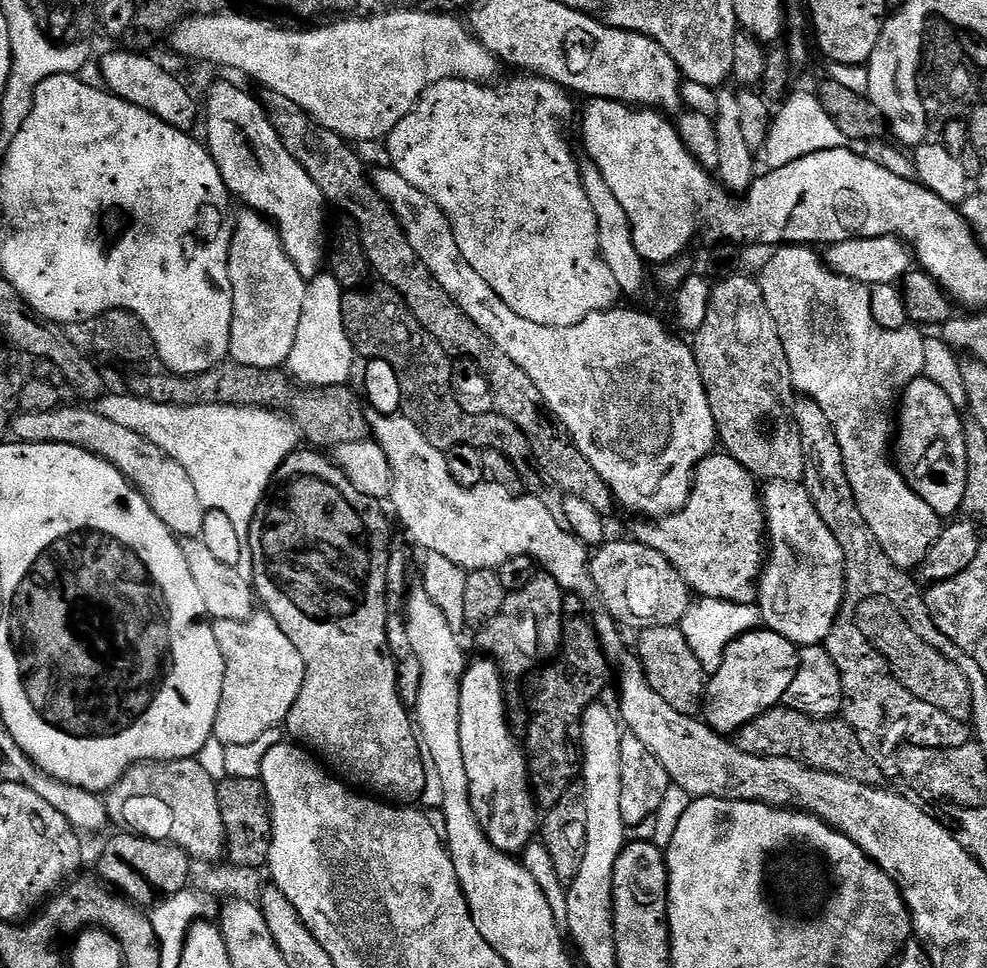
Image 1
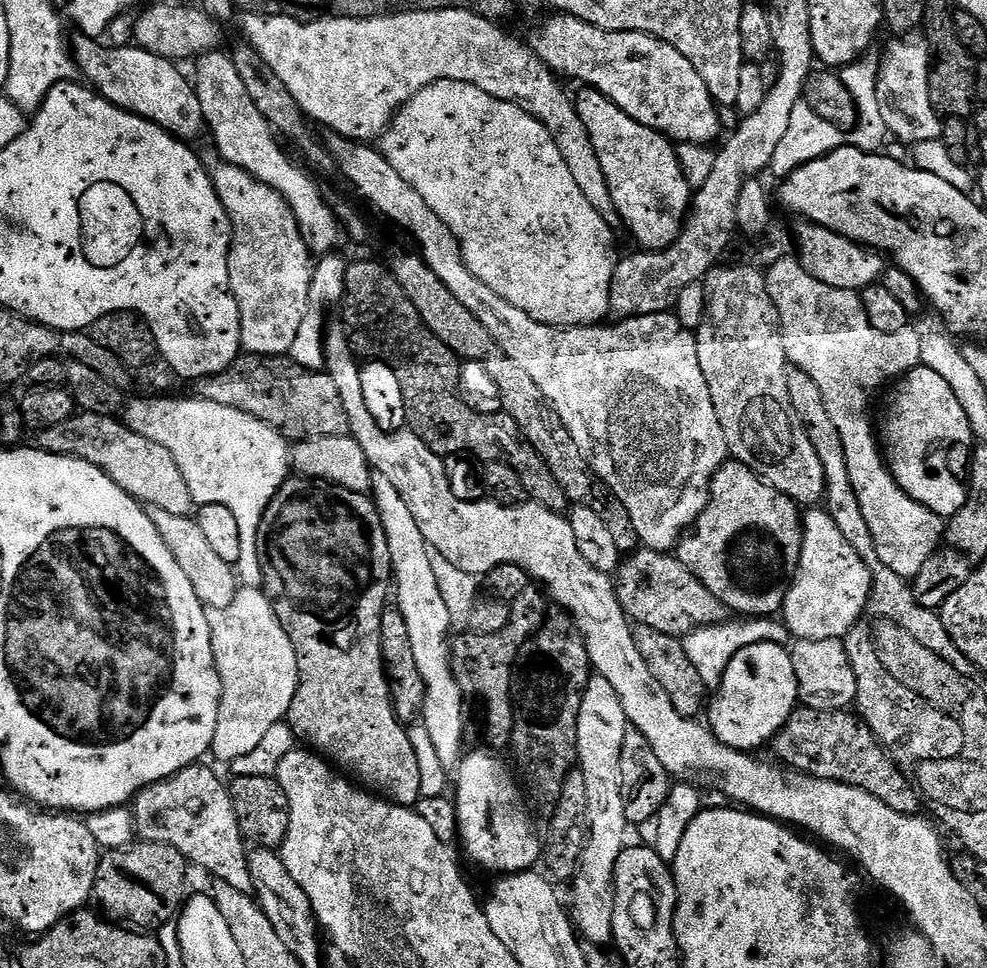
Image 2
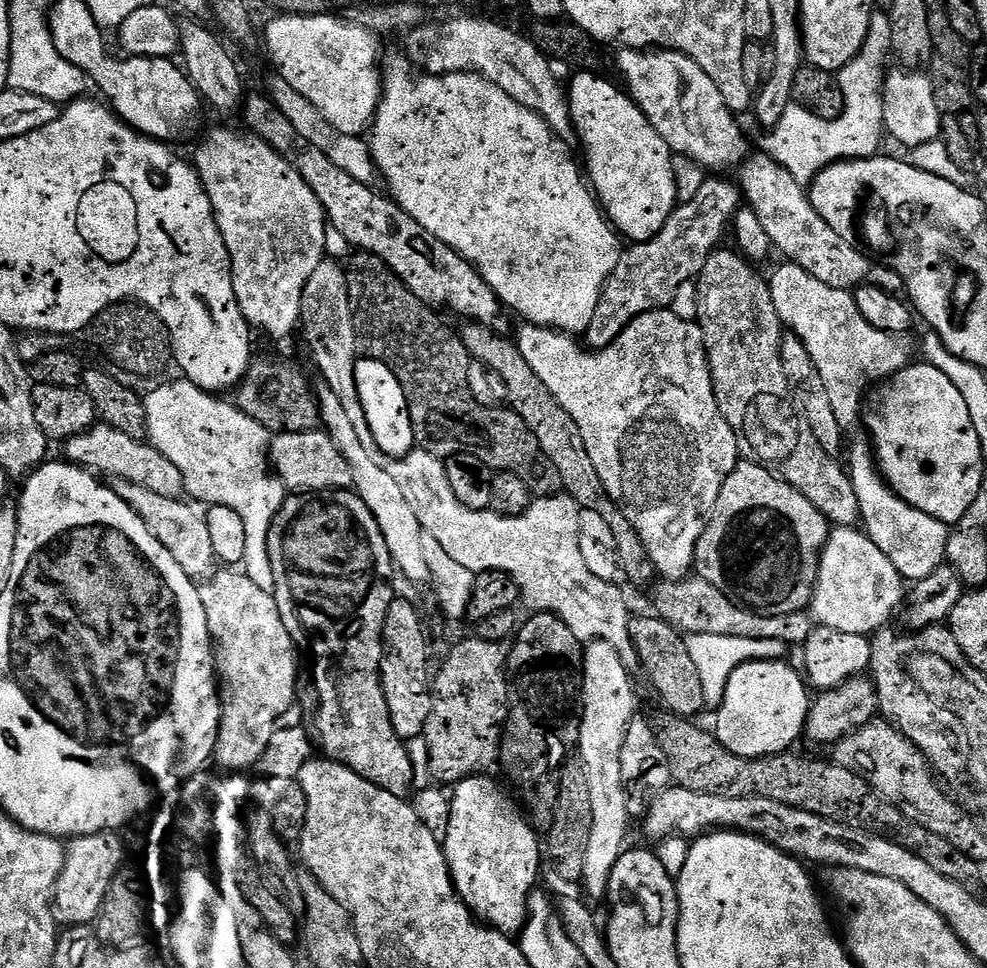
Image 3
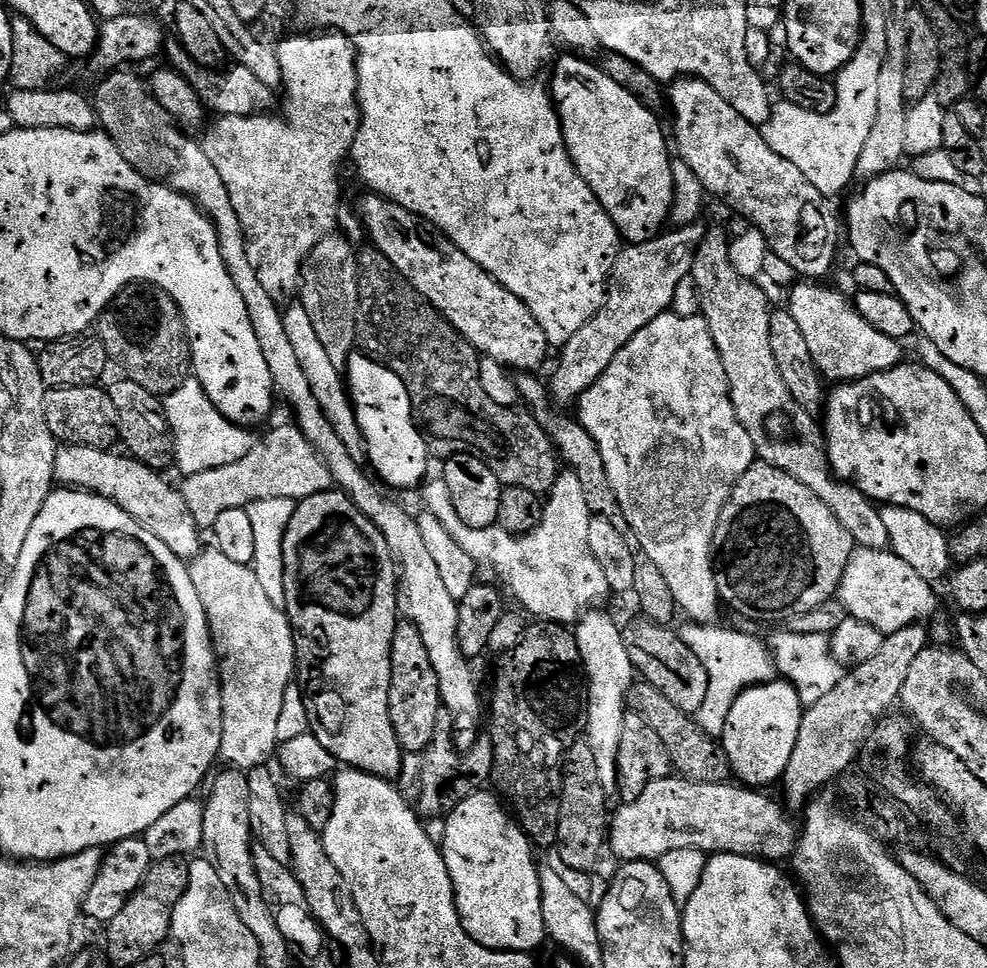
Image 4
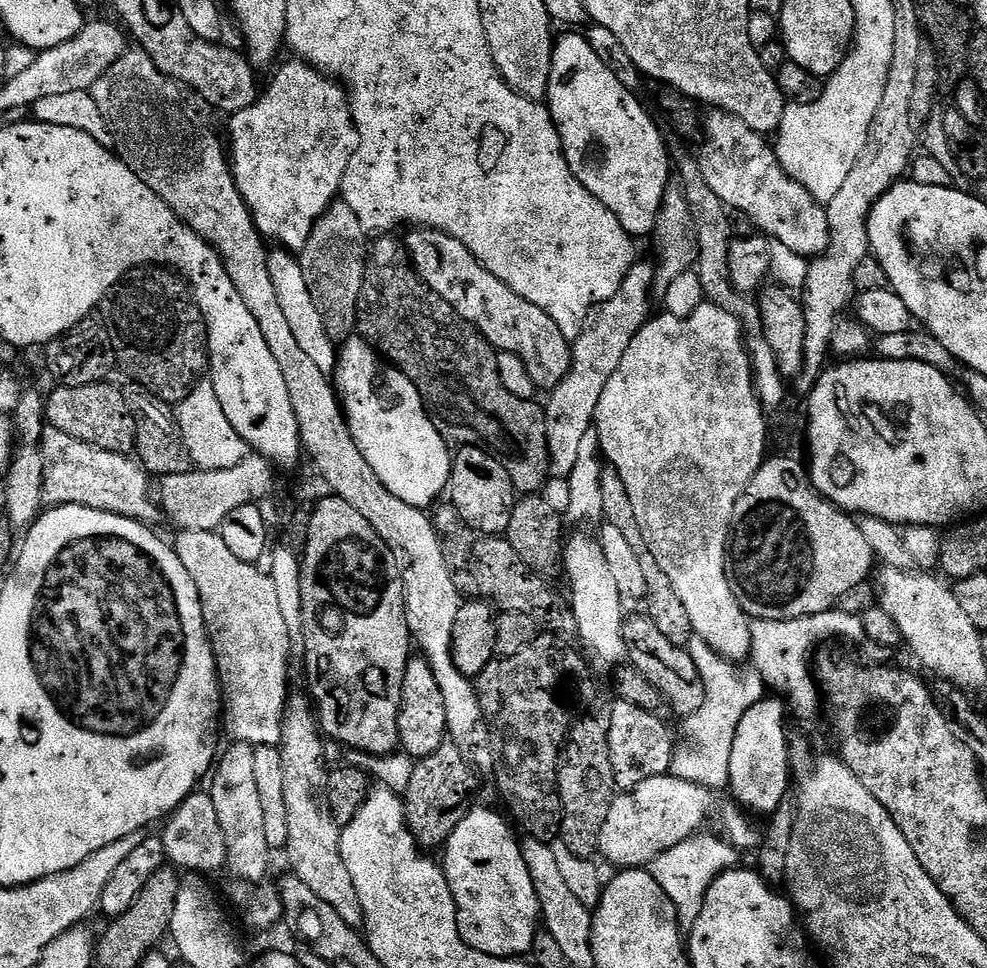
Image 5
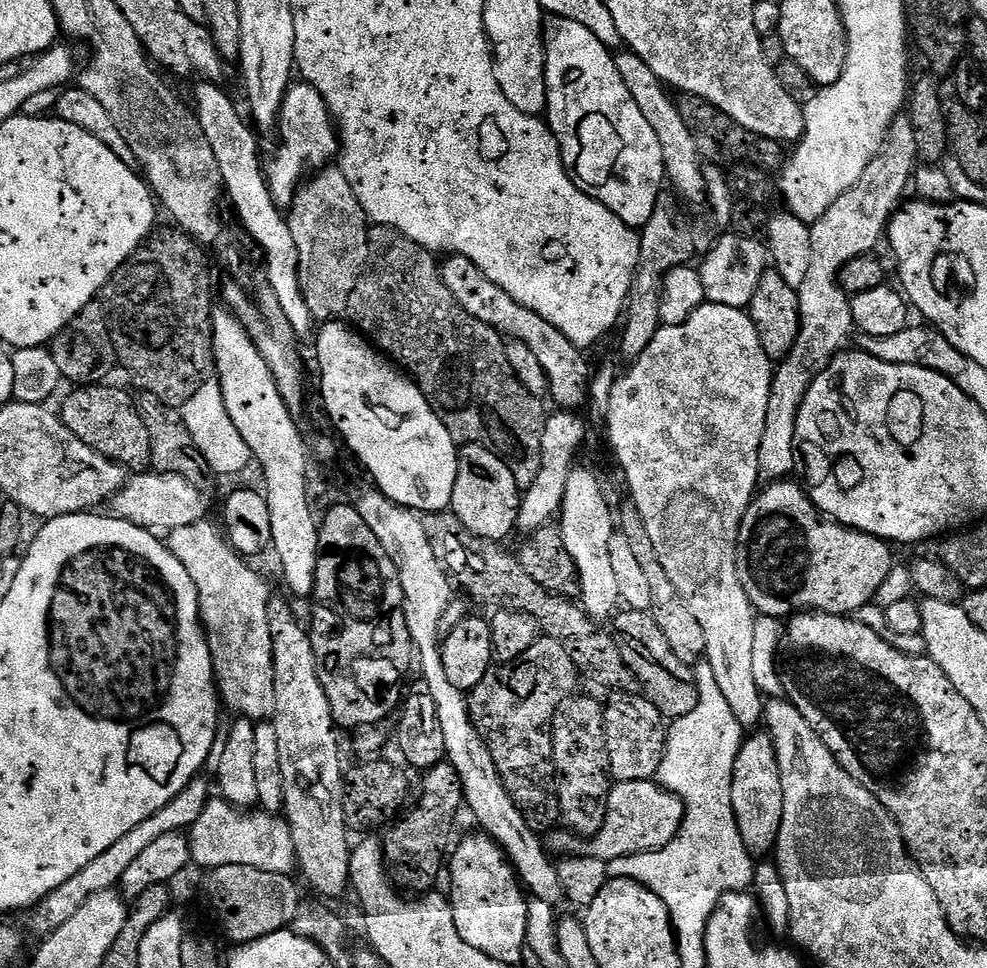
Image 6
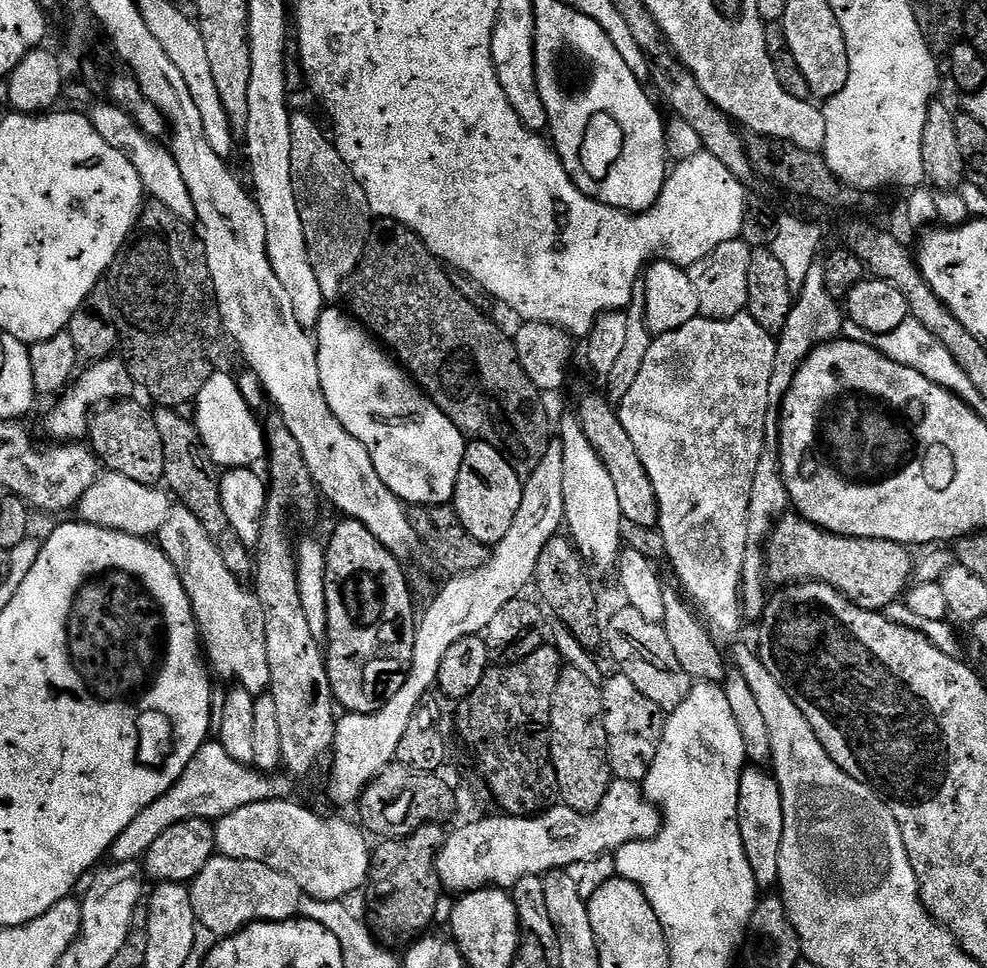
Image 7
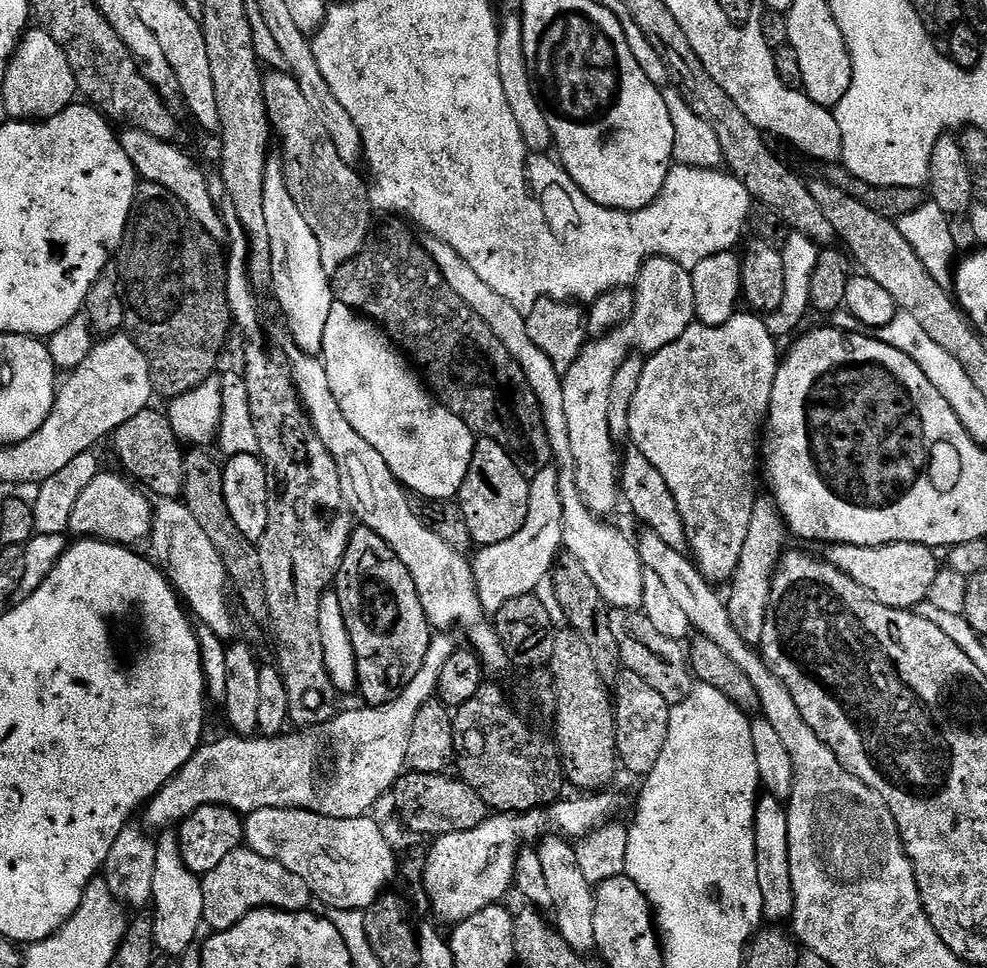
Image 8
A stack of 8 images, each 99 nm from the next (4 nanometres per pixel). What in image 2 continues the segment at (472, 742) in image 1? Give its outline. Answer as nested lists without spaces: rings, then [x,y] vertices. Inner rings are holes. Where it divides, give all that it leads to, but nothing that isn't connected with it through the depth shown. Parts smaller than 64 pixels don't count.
[[[471,752],[461,759],[454,776],[456,824],[460,827],[460,840],[474,863],[489,868],[495,874],[529,871],[541,863],[542,836],[532,825],[533,817],[525,793],[513,769],[508,769],[498,757],[488,752]]]

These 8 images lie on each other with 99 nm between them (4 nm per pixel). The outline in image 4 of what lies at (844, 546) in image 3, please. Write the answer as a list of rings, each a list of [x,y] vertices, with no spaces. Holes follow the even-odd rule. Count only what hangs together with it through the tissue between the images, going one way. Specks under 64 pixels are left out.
[[[857,547],[842,574],[838,599],[851,619],[864,620],[878,631],[887,634],[897,632],[917,622],[927,621],[927,616],[935,614],[936,592],[932,588],[935,587],[929,581],[924,580],[922,574],[917,574],[911,566],[906,566],[906,562],[902,562],[902,558],[898,558],[895,552]]]

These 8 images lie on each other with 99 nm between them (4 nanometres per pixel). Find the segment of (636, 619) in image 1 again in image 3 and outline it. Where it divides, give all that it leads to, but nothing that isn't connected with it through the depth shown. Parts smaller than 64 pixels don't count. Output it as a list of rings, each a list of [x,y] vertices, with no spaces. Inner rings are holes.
[[[699,578],[664,580],[657,583],[655,588],[655,615],[681,634],[723,634],[725,638],[774,638],[774,642],[782,642],[786,646],[803,646],[814,631],[814,621],[807,611],[773,616],[751,612],[749,608],[743,608],[726,598],[726,594],[718,590],[718,586],[710,586],[710,582]]]

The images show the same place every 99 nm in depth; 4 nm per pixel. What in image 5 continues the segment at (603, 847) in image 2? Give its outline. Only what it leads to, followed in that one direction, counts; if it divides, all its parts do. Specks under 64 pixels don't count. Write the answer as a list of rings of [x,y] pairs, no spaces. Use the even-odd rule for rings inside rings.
[[[572,536],[568,540],[567,537],[562,548],[562,568],[568,571],[568,584],[572,587],[570,607],[576,619],[578,637],[588,647],[587,655],[600,664],[623,665],[628,655],[624,645],[626,604],[618,594],[618,586],[610,575],[610,569],[606,567],[606,558],[602,554],[599,539]]]

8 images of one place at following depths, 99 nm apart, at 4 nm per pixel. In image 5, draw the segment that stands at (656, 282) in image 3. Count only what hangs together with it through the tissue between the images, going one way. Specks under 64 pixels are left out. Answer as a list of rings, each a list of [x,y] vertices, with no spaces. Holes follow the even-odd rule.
[[[633,263],[632,269],[624,275],[622,284],[618,286],[618,294],[600,305],[579,338],[571,341],[572,361],[568,373],[556,388],[547,393],[548,404],[544,408],[548,462],[553,477],[567,478],[574,470],[582,437],[593,431],[598,398],[602,398],[606,382],[614,378],[614,370],[618,370],[622,354],[626,354],[634,334],[638,334],[638,330],[642,330],[642,326],[648,323],[648,310],[654,299],[653,277],[654,268],[651,263]]]

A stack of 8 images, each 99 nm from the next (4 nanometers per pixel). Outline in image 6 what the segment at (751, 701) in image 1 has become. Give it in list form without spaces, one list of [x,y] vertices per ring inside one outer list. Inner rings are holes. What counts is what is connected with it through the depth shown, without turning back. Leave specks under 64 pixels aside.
[[[753,731],[740,747],[738,762],[734,762],[732,801],[738,834],[742,834],[748,853],[753,858],[771,857],[782,826],[782,774],[778,770],[776,741],[767,731]]]

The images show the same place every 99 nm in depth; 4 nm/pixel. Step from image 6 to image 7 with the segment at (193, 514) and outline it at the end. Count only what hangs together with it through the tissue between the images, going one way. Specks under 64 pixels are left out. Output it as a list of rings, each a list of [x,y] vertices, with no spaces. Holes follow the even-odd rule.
[[[101,471],[100,477],[86,490],[78,505],[79,519],[90,526],[114,530],[131,536],[155,537],[172,518],[174,500],[163,487],[134,482],[126,474]],[[164,490],[164,492],[163,492]],[[168,496],[169,497],[168,497]]]

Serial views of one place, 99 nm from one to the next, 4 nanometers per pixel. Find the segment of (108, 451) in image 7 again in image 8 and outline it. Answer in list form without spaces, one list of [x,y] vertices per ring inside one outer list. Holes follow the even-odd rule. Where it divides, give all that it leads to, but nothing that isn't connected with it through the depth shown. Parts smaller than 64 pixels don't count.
[[[152,411],[139,412],[128,422],[122,422],[122,426],[112,433],[110,444],[116,447],[116,456],[125,468],[123,471],[137,485],[143,486],[149,493],[157,492],[160,498],[176,498],[183,491],[184,456],[178,450],[180,444],[168,417],[163,411]]]

